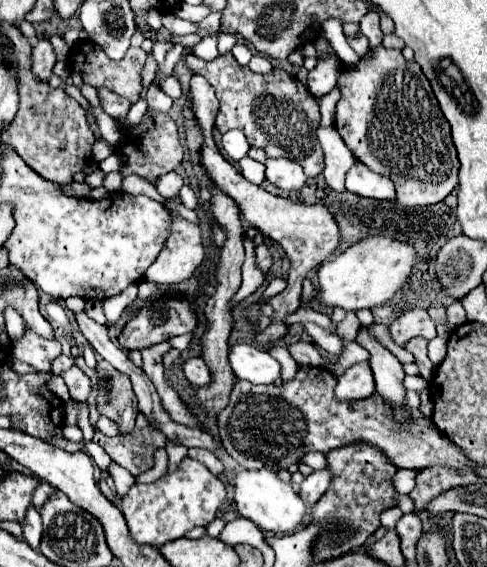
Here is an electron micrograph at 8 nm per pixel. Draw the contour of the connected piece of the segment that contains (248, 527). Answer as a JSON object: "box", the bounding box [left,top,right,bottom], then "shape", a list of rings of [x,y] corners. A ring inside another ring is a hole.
{"box":[220,517,268,551],"shape":[[[238,517],[234,521],[228,521],[226,527],[222,529],[220,533],[220,539],[224,543],[230,543],[230,545],[236,545],[236,543],[248,543],[248,545],[258,545],[260,551],[268,551],[268,547],[262,545],[262,537],[264,533],[248,519],[244,517]]]}

